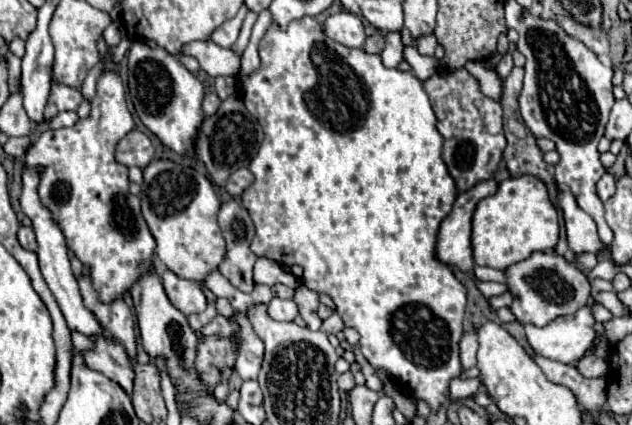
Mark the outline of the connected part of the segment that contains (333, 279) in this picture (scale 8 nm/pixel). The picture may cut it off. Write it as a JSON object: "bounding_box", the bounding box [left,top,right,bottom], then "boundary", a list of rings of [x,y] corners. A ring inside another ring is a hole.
{"bounding_box":[239,17,465,409],"boundary":[[[301,17],[281,29],[279,25],[271,25],[263,39],[259,41],[259,59],[261,65],[255,73],[239,79],[239,95],[247,105],[247,111],[261,123],[265,139],[251,161],[249,169],[255,175],[251,187],[243,193],[241,203],[249,211],[255,225],[255,239],[251,241],[251,251],[257,257],[267,257],[279,265],[301,265],[305,269],[303,285],[313,291],[325,293],[333,299],[339,317],[345,321],[345,327],[353,327],[361,335],[361,351],[373,369],[387,369],[389,375],[405,389],[411,391],[415,399],[423,399],[431,409],[439,409],[443,401],[449,399],[449,381],[461,373],[459,363],[459,339],[463,335],[463,313],[465,313],[465,287],[455,279],[449,265],[435,259],[435,241],[439,223],[449,215],[453,201],[457,197],[455,181],[451,179],[443,159],[441,147],[443,137],[437,131],[435,113],[431,109],[429,97],[421,85],[421,81],[407,71],[387,69],[381,63],[381,55],[365,53],[363,49],[349,49],[341,43],[331,41],[323,25],[313,17]]]}

